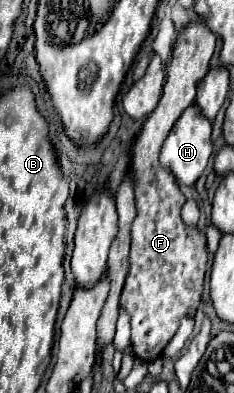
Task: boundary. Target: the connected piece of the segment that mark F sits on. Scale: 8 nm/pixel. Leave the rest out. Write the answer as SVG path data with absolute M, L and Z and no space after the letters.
M189 24L177 38L173 60L167 64L167 82L161 104L145 120L133 152L131 174L135 182L137 218L133 222L131 268L121 292L121 306L131 316L133 354L143 362L153 362L163 354L167 342L175 336L181 318L193 318L199 306L203 276L207 264L205 236L197 228L183 224L179 210L185 202L175 178L159 164L159 154L167 134L185 108L195 102L195 88L209 72L209 60L215 52L215 34L207 24Z

